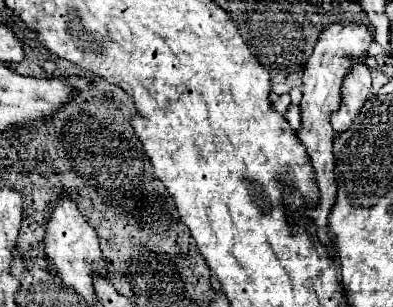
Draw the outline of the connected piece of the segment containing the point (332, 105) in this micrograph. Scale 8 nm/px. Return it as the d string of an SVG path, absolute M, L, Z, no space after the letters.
M341 20L335 24L329 24L317 38L317 44L313 48L311 58L305 64L305 72L303 72L303 100L301 100L301 110L303 110L303 124L297 132L297 138L303 142L303 146L307 148L307 154L311 158L311 164L315 168L315 178L319 184L319 192L321 192L321 200L315 208L307 210L307 216L313 218L313 222L317 224L317 236L323 240L323 244L331 246L331 238L327 234L327 216L329 216L329 208L333 206L335 200L335 178L333 178L333 152L331 152L331 144L333 144L333 128L331 128L331 116L333 112L339 110L341 106L341 84L345 80L345 76L351 72L351 66L355 62L363 62L367 58L367 48L371 44L371 32L367 26L355 22L355 20Z

